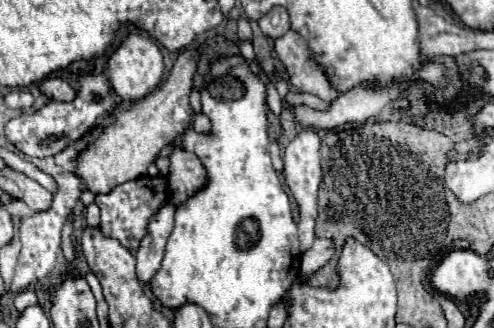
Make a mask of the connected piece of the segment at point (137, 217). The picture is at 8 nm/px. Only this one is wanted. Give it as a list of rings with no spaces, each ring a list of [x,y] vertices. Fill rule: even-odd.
[[[168,157],[156,159],[156,167],[160,171],[160,177],[140,177],[118,185],[116,189],[112,189],[112,193],[96,195],[96,203],[102,211],[102,221],[100,221],[102,233],[118,239],[130,251],[136,251],[140,247],[140,241],[148,235],[150,219],[168,201],[168,177],[166,175],[170,171],[170,159]]]

